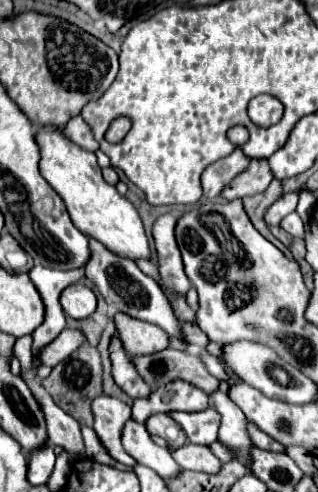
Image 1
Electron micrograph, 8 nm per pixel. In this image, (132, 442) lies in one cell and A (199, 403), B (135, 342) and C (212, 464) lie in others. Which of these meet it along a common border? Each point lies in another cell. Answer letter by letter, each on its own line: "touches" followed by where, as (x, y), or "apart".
A: touches (137, 421)
B: apart
C: touches (175, 459)

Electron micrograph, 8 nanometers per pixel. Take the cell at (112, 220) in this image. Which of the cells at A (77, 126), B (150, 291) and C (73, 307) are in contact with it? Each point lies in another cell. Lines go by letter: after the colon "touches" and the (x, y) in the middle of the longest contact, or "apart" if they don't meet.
A: touches (75, 143)
B: touches (111, 251)
C: apart

